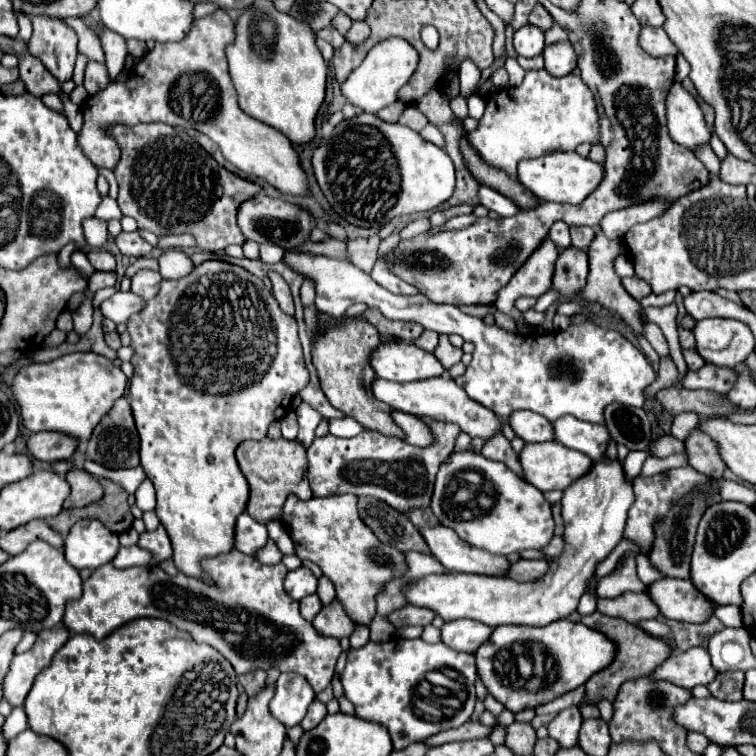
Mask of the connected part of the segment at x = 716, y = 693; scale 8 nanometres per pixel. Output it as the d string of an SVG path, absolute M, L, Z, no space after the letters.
M724 672L718 674L714 682L708 684L708 690L718 700L736 702L742 698L742 686L744 686L744 672Z

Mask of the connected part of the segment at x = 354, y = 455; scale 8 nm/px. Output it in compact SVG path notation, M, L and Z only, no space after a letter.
M424 420L424 424L428 424L428 428L432 428L432 436L436 436L436 444L430 444L430 448L408 446L396 438L378 436L370 430L354 438L336 438L332 434L314 438L308 448L308 480L314 496L374 496L404 514L416 508L426 508L432 498L438 466L454 450L460 428L454 424L432 424L432 420Z

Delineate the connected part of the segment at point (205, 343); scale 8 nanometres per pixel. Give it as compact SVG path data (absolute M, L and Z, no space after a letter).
M206 260L198 266L194 266L194 270L180 280L162 280L160 292L152 300L148 300L146 306L136 316L132 316L126 324L128 324L128 334L132 338L130 348L134 350L134 356L130 360L134 366L134 376L130 378L130 406L132 406L134 422L136 422L138 436L140 436L140 464L142 464L146 476L154 482L156 516L168 530L168 536L170 536L170 542L174 548L172 560L174 560L176 568L188 576L202 578L204 572L200 570L200 560L204 556L218 556L218 554L230 552L234 548L234 522L236 522L236 516L246 510L248 482L238 468L234 450L244 440L250 440L250 438L262 440L266 436L270 422L280 420L290 410L294 396L308 384L308 370L306 370L304 358L302 358L302 346L298 340L296 318L282 312L276 298L264 286L262 278L254 276L252 272L248 272L242 266L228 264L224 260Z

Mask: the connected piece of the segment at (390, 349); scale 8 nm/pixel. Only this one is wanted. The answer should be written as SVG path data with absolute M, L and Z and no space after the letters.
M404 340L380 342L380 346L370 352L370 364L378 378L394 382L408 382L408 378L426 380L446 372L432 352Z

